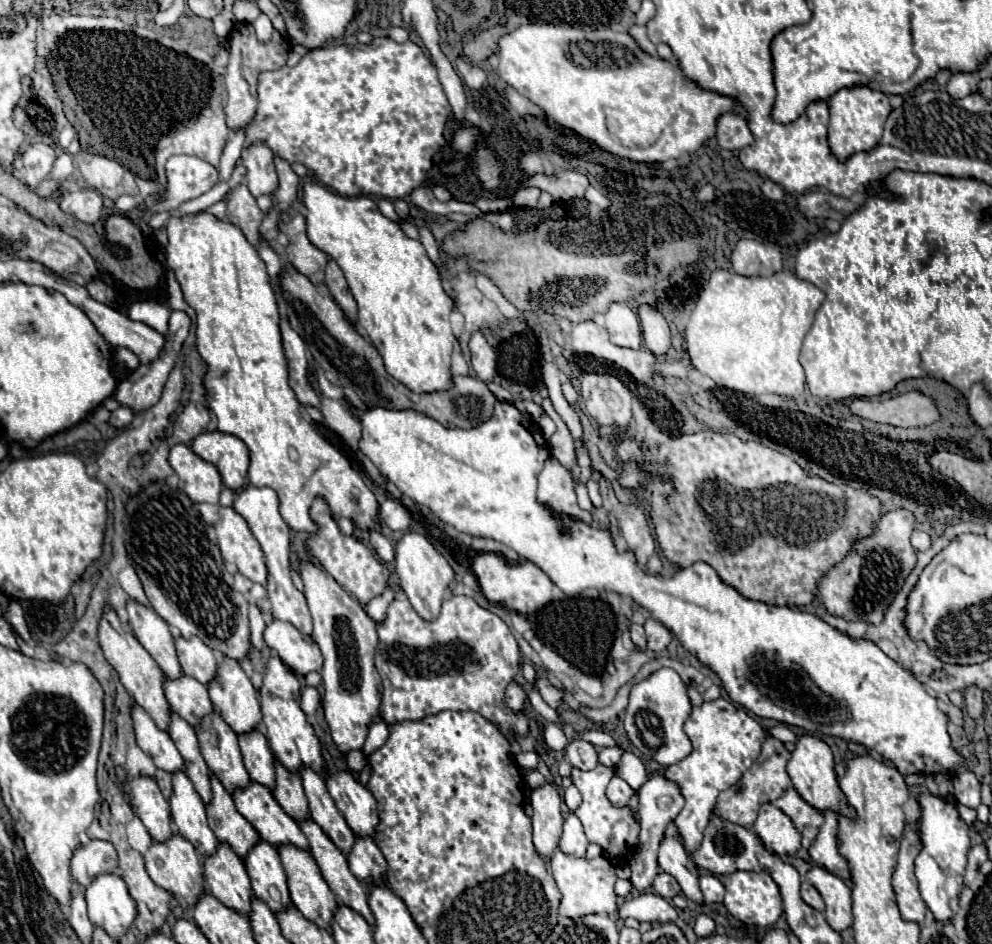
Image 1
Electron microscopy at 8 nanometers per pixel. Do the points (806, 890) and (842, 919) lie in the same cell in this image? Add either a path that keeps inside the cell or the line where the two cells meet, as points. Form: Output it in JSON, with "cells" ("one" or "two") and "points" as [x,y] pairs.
{"cells":"two","points":[[806,880],[810,881],[810,884],[818,890],[822,900],[824,900],[824,913]]}

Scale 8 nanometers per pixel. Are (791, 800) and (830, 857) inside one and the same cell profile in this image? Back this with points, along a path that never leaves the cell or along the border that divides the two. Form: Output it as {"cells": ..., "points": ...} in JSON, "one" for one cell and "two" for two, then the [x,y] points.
{"cells":"two","points":[[808,849],[814,844],[821,827],[824,825],[824,815]]}

